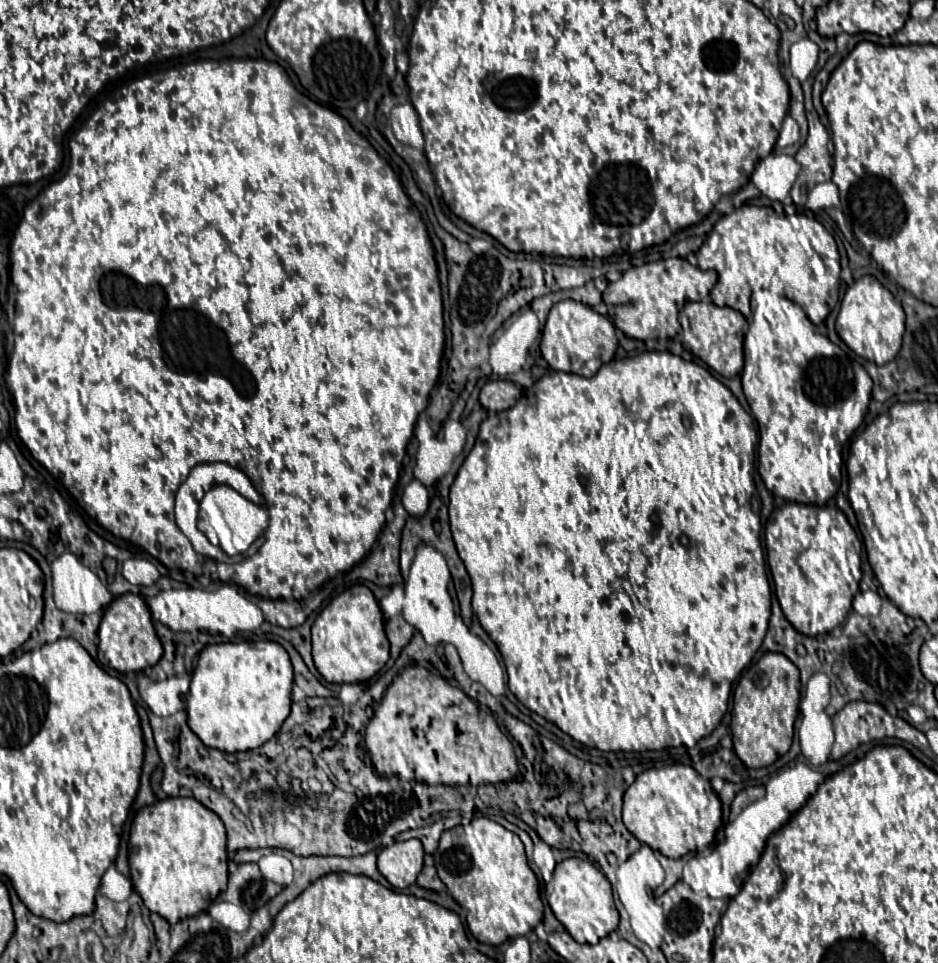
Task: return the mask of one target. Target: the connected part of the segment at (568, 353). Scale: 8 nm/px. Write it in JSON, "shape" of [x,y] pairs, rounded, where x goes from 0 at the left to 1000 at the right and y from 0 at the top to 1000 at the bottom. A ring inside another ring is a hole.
{"shape":[[[597,312],[591,316],[582,330],[582,339],[578,343],[578,370],[586,378],[588,384],[610,386],[616,390],[633,390],[638,382],[655,372],[659,361],[659,353],[655,347],[655,336],[646,330],[635,326],[629,318],[614,314],[614,312]]]}

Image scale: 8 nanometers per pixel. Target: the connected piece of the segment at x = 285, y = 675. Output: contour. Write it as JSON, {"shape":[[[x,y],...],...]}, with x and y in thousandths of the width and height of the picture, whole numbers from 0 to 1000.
{"shape":[[[286,665],[277,667],[241,667],[241,669],[224,669],[213,677],[209,696],[205,700],[198,739],[200,754],[205,760],[224,777],[232,777],[237,781],[262,781],[286,771],[301,754],[301,750],[309,741],[309,719],[311,719],[311,690],[307,677]]]}

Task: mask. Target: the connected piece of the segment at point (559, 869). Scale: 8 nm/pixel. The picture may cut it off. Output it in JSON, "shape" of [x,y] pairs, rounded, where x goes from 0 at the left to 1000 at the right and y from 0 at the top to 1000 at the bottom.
{"shape":[[[603,891],[593,897],[588,914],[581,920],[581,930],[591,951],[618,980],[635,981],[639,974],[648,972],[659,962],[659,945],[655,943],[652,920],[629,893]]]}

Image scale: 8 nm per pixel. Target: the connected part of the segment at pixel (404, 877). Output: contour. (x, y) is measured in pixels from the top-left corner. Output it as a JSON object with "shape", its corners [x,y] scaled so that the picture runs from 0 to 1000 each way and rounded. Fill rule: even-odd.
{"shape":[[[446,870],[420,874],[403,887],[405,908],[424,924],[431,924],[443,916],[443,910],[450,903],[450,895],[452,881]]]}

